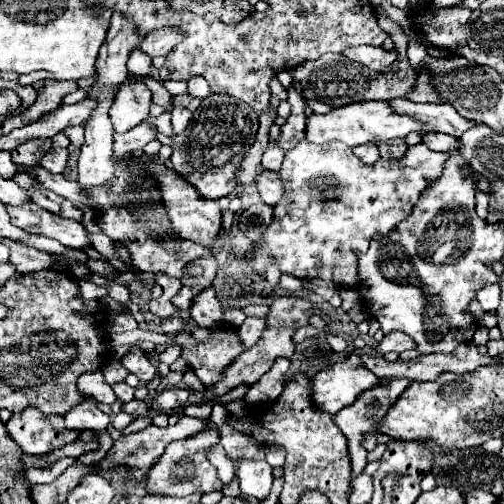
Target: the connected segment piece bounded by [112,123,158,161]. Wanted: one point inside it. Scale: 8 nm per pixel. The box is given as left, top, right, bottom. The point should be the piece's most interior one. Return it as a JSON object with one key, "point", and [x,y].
{"point":[132,141]}

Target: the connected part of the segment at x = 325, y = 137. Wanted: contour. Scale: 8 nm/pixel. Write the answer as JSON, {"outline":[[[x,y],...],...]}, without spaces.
{"outline":[[[362,101],[362,103],[350,103],[342,107],[334,107],[326,115],[310,115],[306,121],[306,139],[314,145],[326,145],[330,141],[340,141],[348,147],[356,147],[368,141],[386,141],[394,137],[406,137],[410,131],[424,131],[424,125],[416,119],[396,115],[386,101]]]}

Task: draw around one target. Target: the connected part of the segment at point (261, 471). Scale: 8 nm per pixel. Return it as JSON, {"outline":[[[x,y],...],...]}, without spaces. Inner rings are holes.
{"outline":[[[238,461],[234,465],[236,469],[236,477],[240,479],[240,489],[250,495],[256,497],[258,501],[264,501],[272,489],[272,467],[266,461]]]}

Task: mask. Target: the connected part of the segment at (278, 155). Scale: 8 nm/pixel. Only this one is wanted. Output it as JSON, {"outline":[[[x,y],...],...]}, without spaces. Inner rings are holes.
{"outline":[[[272,145],[262,155],[262,167],[268,171],[278,171],[282,167],[282,159],[284,159],[284,151],[278,145]]]}

